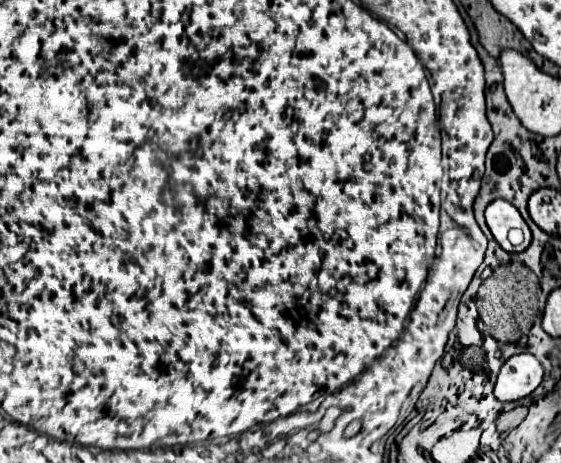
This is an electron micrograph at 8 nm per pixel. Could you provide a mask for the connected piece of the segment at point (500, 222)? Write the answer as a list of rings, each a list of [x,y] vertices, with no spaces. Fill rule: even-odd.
[[[496,199],[494,203],[490,203],[486,207],[486,225],[488,229],[492,231],[496,243],[508,251],[508,253],[520,253],[524,251],[530,241],[532,241],[532,235],[530,235],[530,229],[526,225],[526,221],[522,219],[522,215],[518,213],[518,209],[510,203],[506,203],[504,199]],[[510,229],[520,229],[524,233],[524,241],[514,247],[510,241],[508,241],[508,231]]]

